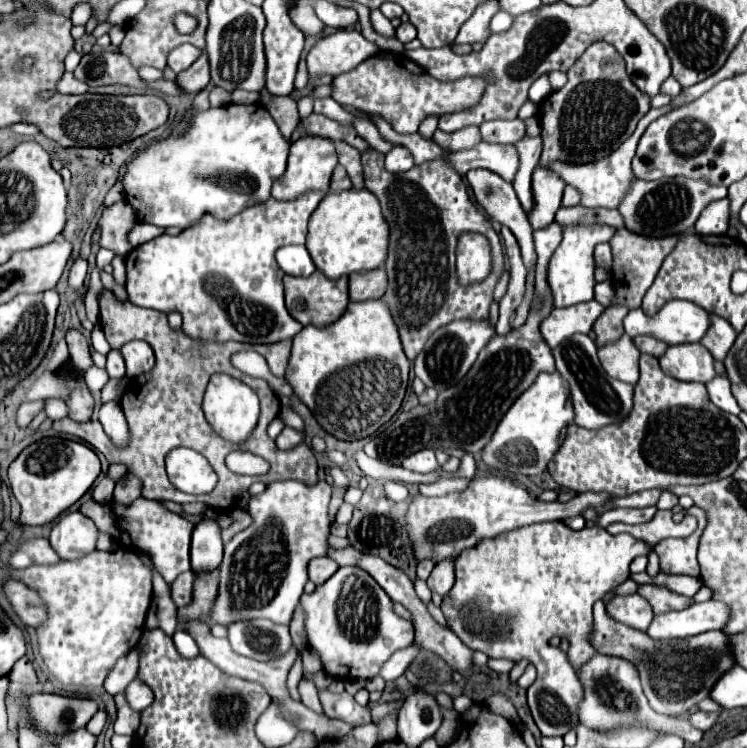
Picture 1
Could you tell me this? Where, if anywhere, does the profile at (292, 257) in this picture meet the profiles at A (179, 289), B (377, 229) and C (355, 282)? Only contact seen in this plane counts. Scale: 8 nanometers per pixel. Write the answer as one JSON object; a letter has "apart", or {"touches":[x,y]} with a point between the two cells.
{"A":{"touches":[281,247]},"B":{"touches":[310,256]},"C":"apart"}

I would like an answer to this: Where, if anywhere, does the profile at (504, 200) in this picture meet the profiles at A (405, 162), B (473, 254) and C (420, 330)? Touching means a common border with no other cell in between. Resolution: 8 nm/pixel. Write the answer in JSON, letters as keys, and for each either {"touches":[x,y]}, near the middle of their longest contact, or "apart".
{"A":"apart","B":"apart","C":{"touches":[483,212]}}

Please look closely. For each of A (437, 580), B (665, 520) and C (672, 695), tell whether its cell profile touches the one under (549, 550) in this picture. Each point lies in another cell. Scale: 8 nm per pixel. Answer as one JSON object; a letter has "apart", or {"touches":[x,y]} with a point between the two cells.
{"A":{"touches":[454,580]},"B":{"touches":[630,535]},"C":{"touches":[592,626]}}

